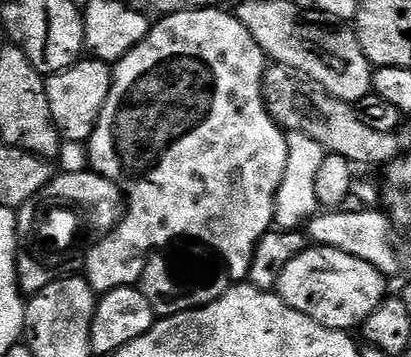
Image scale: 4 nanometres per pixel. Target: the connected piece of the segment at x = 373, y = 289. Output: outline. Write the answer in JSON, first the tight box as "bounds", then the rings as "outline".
{"bounds":[275,244,386,331],"outline":[[[314,244],[295,255],[279,271],[275,292],[287,307],[307,315],[307,319],[315,319],[315,323],[328,329],[353,331],[385,300],[385,281],[386,274],[363,259],[355,259],[333,247]]]}

